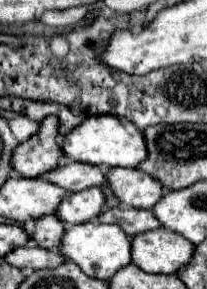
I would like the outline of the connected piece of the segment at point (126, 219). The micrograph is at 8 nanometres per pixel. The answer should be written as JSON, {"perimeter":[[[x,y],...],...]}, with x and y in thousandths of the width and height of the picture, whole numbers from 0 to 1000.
{"perimeter":[[[604,713],[498,727],[469,747],[469,761],[498,775],[565,775],[614,817],[652,817],[739,789],[778,789],[758,754],[739,754],[729,727],[662,727],[662,720],[604,720]]]}

